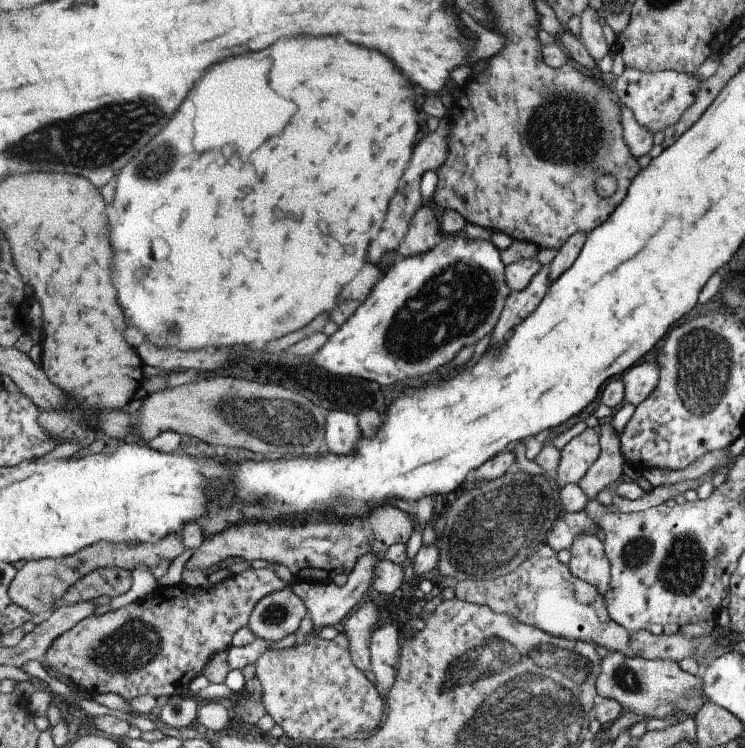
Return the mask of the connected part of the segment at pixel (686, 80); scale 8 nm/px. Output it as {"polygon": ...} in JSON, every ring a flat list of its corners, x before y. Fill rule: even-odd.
{"polygon":[[625,68,621,76,611,78,613,90,619,94,621,104,633,112,635,120,645,126,649,132,665,132,665,128,679,122,681,114,697,100,701,80,693,74,679,74,679,72,657,72,647,74,641,70]]}

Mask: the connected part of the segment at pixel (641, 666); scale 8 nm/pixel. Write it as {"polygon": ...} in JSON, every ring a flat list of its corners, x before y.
{"polygon":[[609,652,601,660,601,672,597,676,595,688,599,688,601,700,617,700,623,706,625,714,635,714,639,718,659,718,665,720,671,716,673,720,685,722,693,720,695,714,707,704,705,694,701,692,701,678,687,674,675,662,661,660,643,660,629,658,619,652]]}

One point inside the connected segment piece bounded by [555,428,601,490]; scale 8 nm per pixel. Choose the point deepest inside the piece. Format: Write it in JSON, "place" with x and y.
{"place":[578,455]}

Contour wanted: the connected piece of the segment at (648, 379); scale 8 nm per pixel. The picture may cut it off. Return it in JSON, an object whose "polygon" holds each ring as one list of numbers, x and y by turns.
{"polygon":[[641,362,631,366,627,372,623,372,621,380,625,386,623,404,641,404,649,398,649,394,657,388,659,382,659,366,655,362]]}

